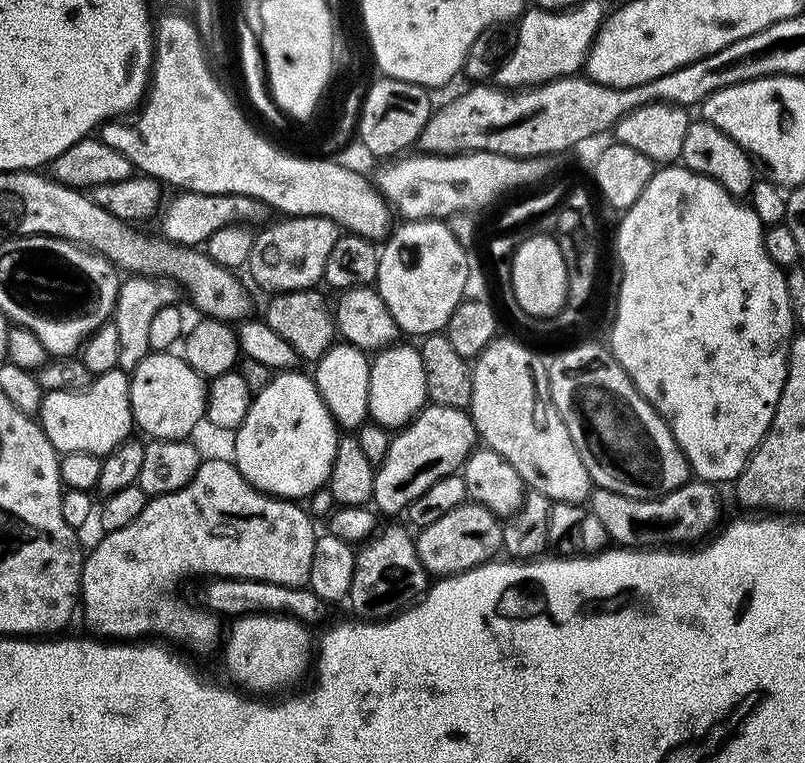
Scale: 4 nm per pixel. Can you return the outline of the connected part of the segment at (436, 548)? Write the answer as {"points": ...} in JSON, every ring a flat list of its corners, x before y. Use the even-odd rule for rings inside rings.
{"points":[[468,500,430,526,419,529,414,539,423,568,429,575,443,578,489,563,503,549,503,521,481,504]]}

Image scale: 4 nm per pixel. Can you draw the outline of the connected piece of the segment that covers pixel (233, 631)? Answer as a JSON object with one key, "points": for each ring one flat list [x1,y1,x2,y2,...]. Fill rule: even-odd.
{"points":[[255,612,235,617,229,624,232,625,227,625,222,649,233,685,252,694,276,694,279,688,291,689,291,684,302,679,307,668,309,671,314,646,308,638,309,629,300,620,274,612]]}

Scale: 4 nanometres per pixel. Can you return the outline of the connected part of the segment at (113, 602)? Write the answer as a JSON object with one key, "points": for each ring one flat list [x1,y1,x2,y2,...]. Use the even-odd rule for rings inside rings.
{"points":[[205,460,185,488,151,497,146,510,142,510,130,526,103,533,92,552,90,548,84,557,78,597,82,616,84,612,84,624,92,631,89,633,93,637,107,638,112,642,163,638,173,645,185,644,196,652,208,652,215,644,217,647,221,643,221,617,191,603,175,600,172,591,176,583,186,579,188,572,205,572,203,575,208,578,250,578,291,588,307,585,318,535,314,525,312,516,299,503,268,496,250,486,233,461]]}

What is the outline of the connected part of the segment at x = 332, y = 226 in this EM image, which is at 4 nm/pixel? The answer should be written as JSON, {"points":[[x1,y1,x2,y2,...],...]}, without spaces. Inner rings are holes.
{"points":[[284,216,255,233,246,272,268,294,316,288,324,279,326,258,342,234,340,225,325,216]]}

